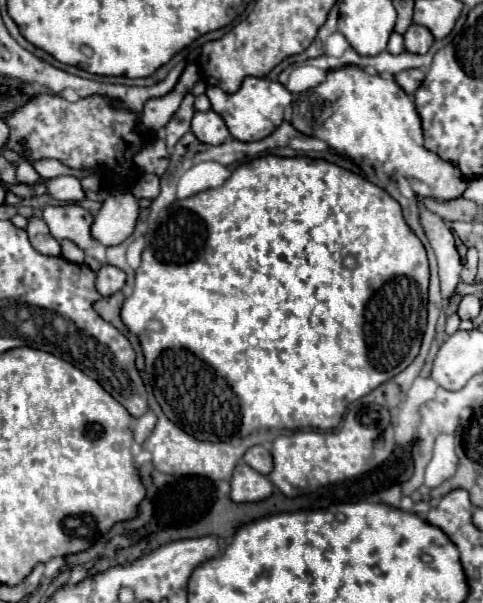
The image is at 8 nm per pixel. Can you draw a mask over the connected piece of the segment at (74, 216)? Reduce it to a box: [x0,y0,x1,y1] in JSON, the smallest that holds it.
[44,206,94,250]

